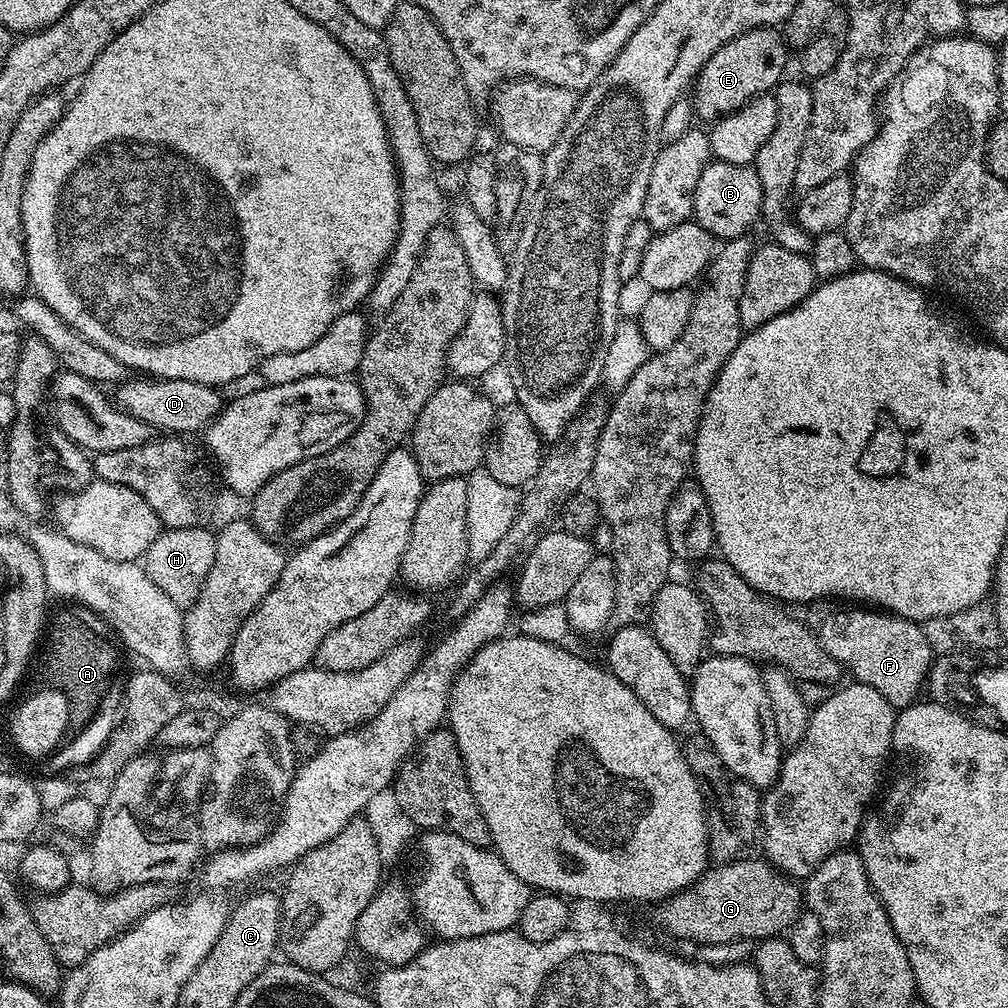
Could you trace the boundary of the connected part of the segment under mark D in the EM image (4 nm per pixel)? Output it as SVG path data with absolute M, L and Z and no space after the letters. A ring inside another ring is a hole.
M129 378L114 392L115 403L124 412L149 424L154 430L164 434L203 433L219 416L222 396L213 385L199 384L189 380L161 380L159 378Z

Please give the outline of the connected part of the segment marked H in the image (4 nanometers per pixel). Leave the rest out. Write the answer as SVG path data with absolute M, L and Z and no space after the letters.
M207 527L169 528L161 531L160 537L146 550L142 557L144 573L181 610L192 607L192 603L202 594L210 566L214 566L216 537Z

